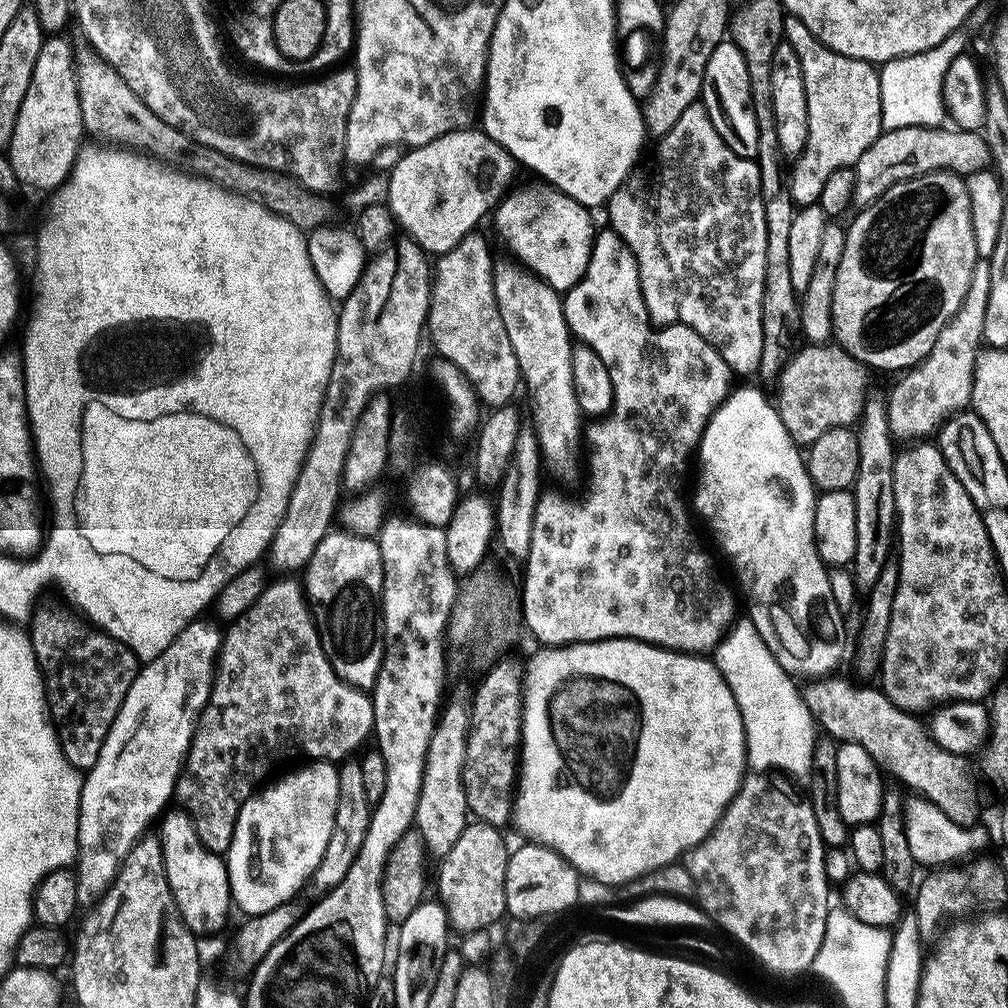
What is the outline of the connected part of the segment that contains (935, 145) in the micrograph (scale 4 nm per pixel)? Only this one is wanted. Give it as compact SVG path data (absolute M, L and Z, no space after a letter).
M952 126L884 130L854 166L851 203L857 209L866 208L898 181L927 172L957 172L967 178L975 172L985 171L991 159L990 150L980 132L966 132Z

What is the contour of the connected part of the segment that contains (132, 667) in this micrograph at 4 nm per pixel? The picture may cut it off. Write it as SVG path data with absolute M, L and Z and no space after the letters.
M35 620L31 621L30 643L36 655L36 664L44 676L44 698L48 701L48 715L66 758L76 768L90 769L94 762L98 762L106 734L110 726L114 726L114 718L118 718L118 710L122 710L122 702L134 682L138 671L136 655L113 636L95 630L87 623L84 625L78 620Z

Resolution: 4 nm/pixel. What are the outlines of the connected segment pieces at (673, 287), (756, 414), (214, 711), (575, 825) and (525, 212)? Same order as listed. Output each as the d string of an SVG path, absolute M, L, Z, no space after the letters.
M697 102L686 106L686 110L682 110L682 118L678 118L678 122L674 122L674 127L667 132L665 136L659 137L656 148L656 169L652 172L652 181L649 184L640 184L640 180L636 174L629 175L628 179L621 184L620 188L612 195L606 205L608 211L608 220L613 231L619 234L626 242L629 250L634 254L636 265L640 271L640 289L644 295L644 301L648 307L648 315L652 317L657 325L663 326L665 324L684 324L687 328L692 328L699 334L707 344L712 344L716 348L716 352L725 362L728 363L729 369L733 373L752 372L755 373L760 366L760 359L762 358L762 350L764 349L764 335L762 334L762 298L764 297L764 278L766 276L766 218L764 217L764 199L760 193L760 175L758 174L758 166L755 160L747 160L738 154L734 154L734 150L730 150L730 146L726 146L726 142L722 142L722 134L718 134L718 130L714 130L714 122L710 122L710 114L704 109L703 103Z
M756 388L729 391L700 436L698 460L699 456L700 473L690 504L716 535L737 578L748 580L747 619L754 622L762 642L790 674L802 672L806 678L819 678L835 673L844 656L844 628L840 625L842 613L836 605L829 573L816 549L814 514L818 492L808 477L801 449L790 438L786 426L782 426L775 403Z
M276 578L265 588L264 593L247 608L243 614L235 617L232 624L222 636L220 655L216 675L212 681L212 692L208 695L208 704L200 711L200 718L196 722L196 733L192 735L192 745L188 747L188 759L186 761L186 772L196 779L196 796L204 809L196 820L196 829L204 846L217 854L227 853L232 844L232 832L236 828L236 819L240 813L240 807L252 797L257 791L256 783L275 766L279 760L288 760L291 756L308 756L309 761L327 760L329 762L343 762L353 754L359 753L365 747L372 728L376 724L374 710L372 709L372 697L367 691L355 688L348 684L332 668L328 655L324 653L324 644L320 640L320 629L317 621L312 621L312 612L304 601L304 588L296 578Z
M627 638L548 646L540 651L544 652L537 654L526 674L524 734L518 769L518 795L514 800L514 824L528 835L525 837L529 841L552 848L581 877L589 876L589 881L597 884L630 884L647 872L677 863L712 833L729 802L739 792L746 775L744 723L724 675L711 659L703 655L674 652L670 648L657 648L655 644Z
M563 194L557 195L557 200L549 204L540 200L524 200L520 204L519 198L512 195L505 195L494 209L496 228L505 246L516 252L515 259L532 275L544 280L557 292L567 293L588 269L594 239L593 213L574 198Z

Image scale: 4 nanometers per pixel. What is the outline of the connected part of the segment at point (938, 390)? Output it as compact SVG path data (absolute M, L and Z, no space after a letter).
M984 258L977 259L966 298L962 298L962 306L958 306L950 323L938 334L932 353L915 368L905 371L893 386L892 393L887 393L888 426L893 437L927 437L924 436L927 432L935 433L949 414L961 411L971 401L976 358L982 351L991 281L991 263Z

